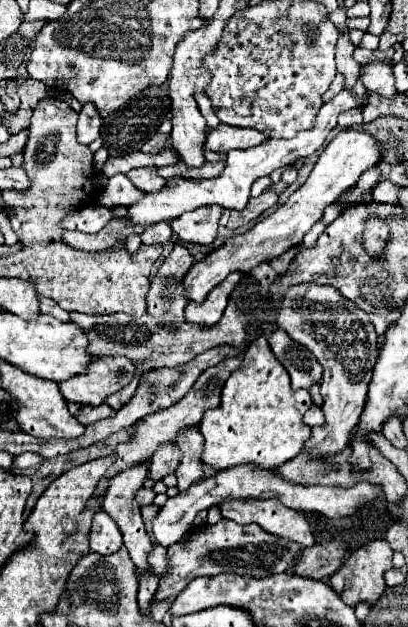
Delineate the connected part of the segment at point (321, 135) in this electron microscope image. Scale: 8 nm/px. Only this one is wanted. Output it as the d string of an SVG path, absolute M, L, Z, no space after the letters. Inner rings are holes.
M342 90L336 98L332 98L326 104L322 104L322 108L318 110L316 120L314 120L314 124L312 124L310 130L298 132L290 140L270 138L270 140L266 140L264 144L260 144L256 148L228 152L228 160L226 160L224 170L220 172L220 176L216 176L212 180L198 180L198 182L192 182L192 180L178 180L178 182L168 180L162 190L150 192L144 198L140 198L134 204L130 204L124 218L132 226L152 226L152 224L158 224L158 222L170 222L170 220L182 216L188 210L196 210L196 208L208 206L208 204L220 204L222 208L228 208L228 210L244 210L246 204L248 204L248 200L250 200L250 186L260 176L268 176L276 168L288 166L296 158L308 158L308 156L312 156L324 144L324 140L330 134L330 130L336 128L338 114L344 112L344 110L350 110L354 106L356 106L356 98L352 96L352 92Z

